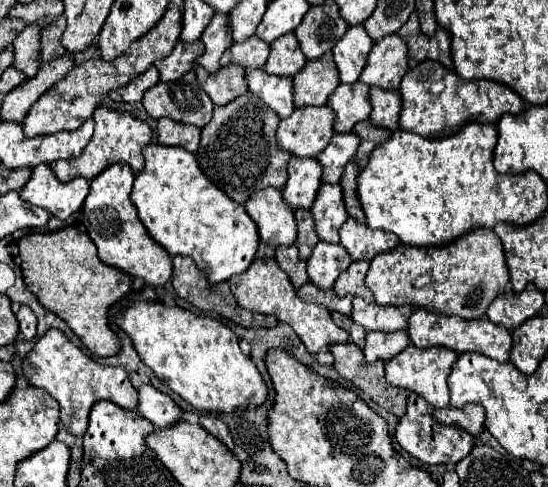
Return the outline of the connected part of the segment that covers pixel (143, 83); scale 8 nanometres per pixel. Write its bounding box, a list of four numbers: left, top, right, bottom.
[108,65,160,103]

